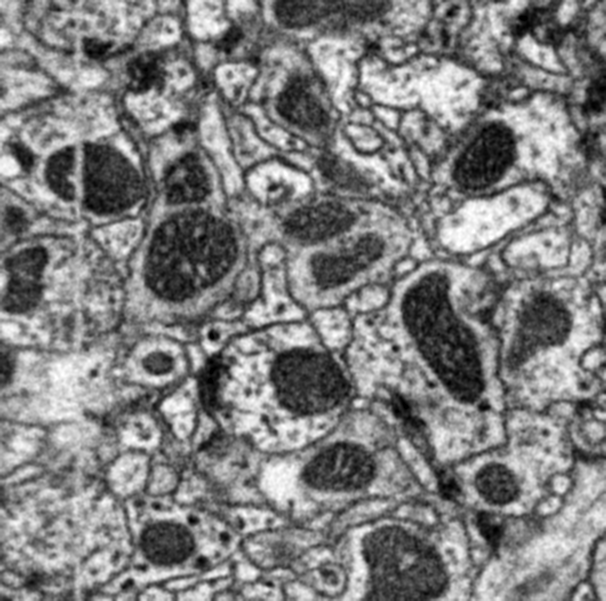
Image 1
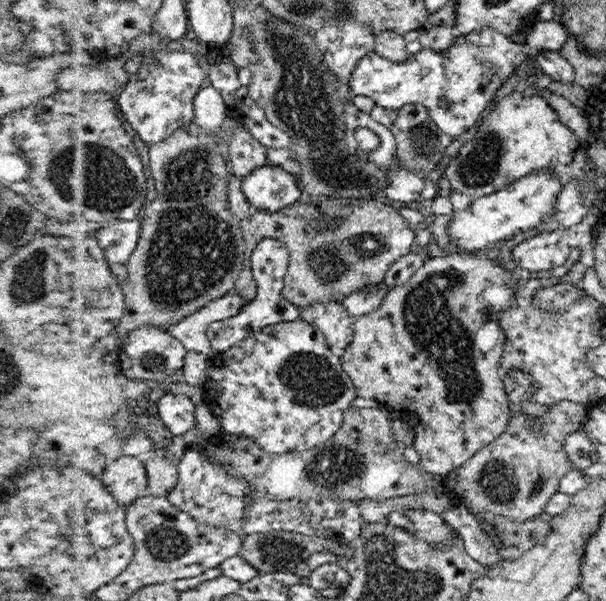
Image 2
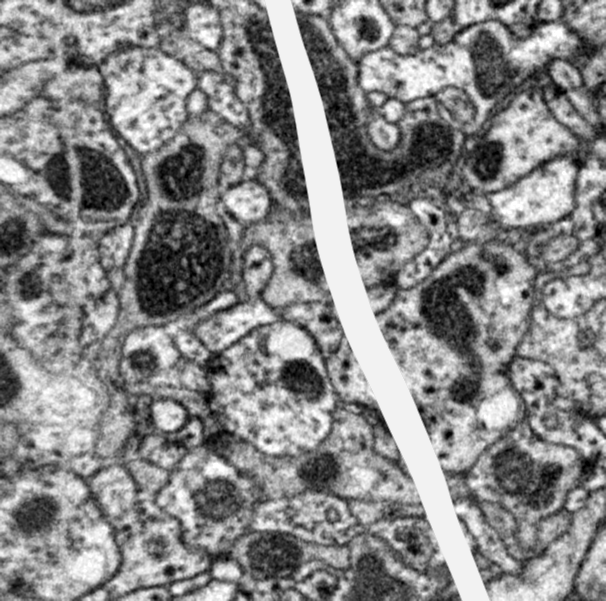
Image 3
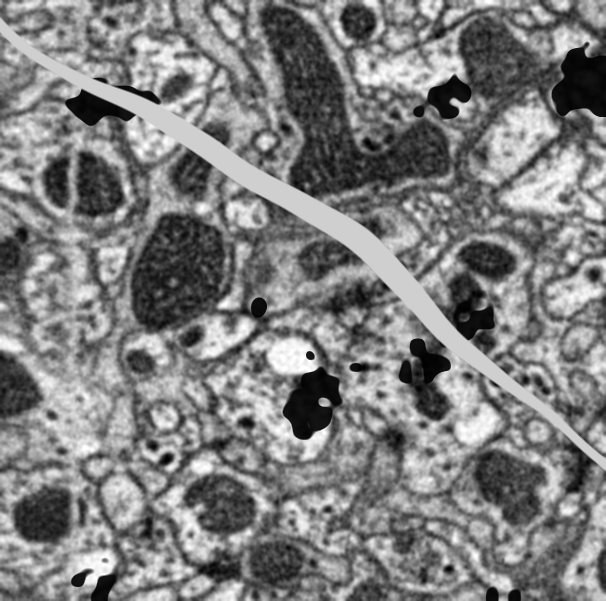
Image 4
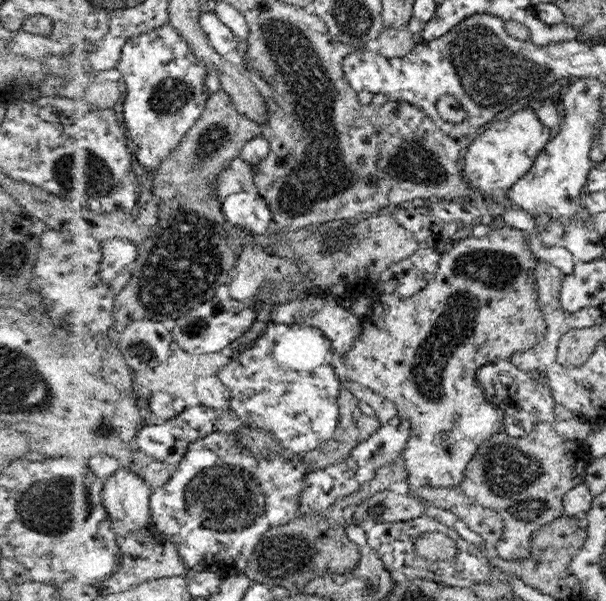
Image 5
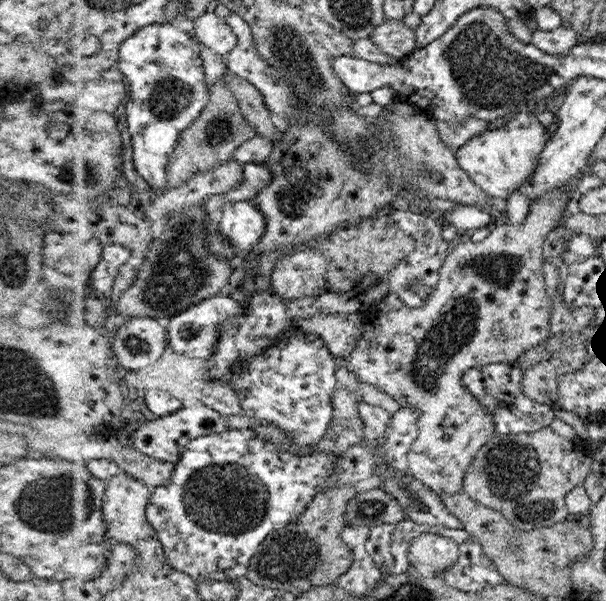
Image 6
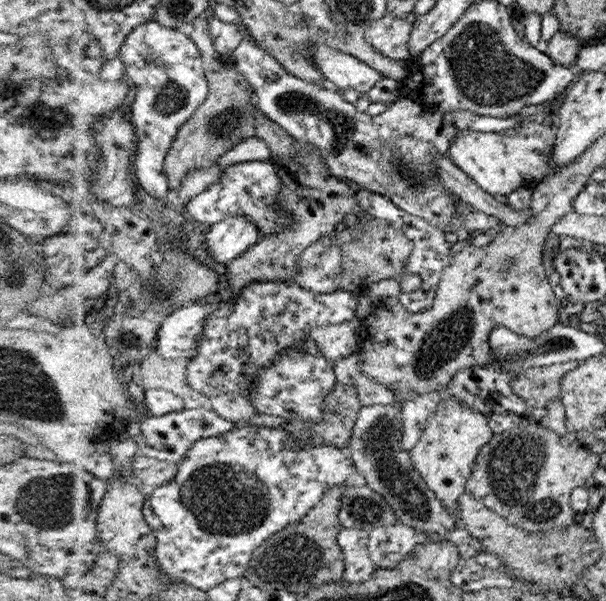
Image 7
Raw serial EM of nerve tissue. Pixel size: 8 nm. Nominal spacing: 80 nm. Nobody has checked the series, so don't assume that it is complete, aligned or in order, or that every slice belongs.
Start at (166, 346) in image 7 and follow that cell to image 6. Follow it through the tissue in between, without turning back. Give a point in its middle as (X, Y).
(196, 333)

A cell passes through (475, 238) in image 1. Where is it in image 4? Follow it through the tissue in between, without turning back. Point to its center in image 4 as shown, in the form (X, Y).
(552, 187)

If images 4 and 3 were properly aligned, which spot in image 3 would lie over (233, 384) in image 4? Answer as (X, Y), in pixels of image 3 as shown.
(236, 376)

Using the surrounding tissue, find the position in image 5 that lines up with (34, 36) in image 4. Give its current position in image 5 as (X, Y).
(32, 39)

